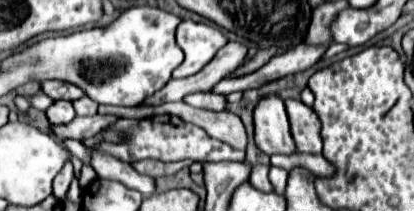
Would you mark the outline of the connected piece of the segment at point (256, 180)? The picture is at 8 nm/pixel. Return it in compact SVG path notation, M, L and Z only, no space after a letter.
M267 165L265 167L253 167L253 173L251 173L251 181L249 183L255 189L259 189L259 191L273 191L271 181L267 179Z

